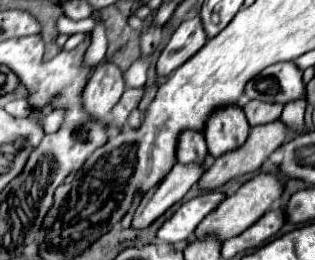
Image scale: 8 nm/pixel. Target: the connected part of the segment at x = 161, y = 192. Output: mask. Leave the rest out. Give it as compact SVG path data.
M176 164L160 184L150 188L142 196L138 208L132 216L132 228L142 230L142 228L150 226L156 218L160 218L172 204L182 200L182 196L198 182L198 178L202 176L204 170L206 170L206 164L202 164L202 168Z

